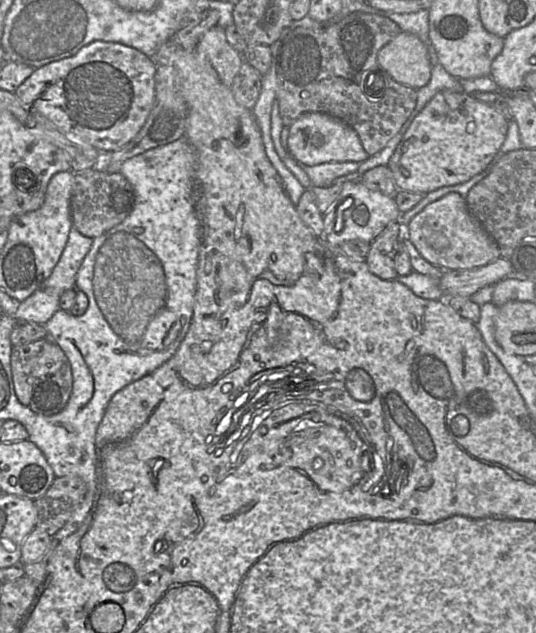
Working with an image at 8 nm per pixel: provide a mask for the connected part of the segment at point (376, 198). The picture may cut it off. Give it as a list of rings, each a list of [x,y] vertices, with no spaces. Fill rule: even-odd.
[[[346,181],[342,184],[340,199],[324,213],[321,238],[333,248],[338,248],[341,244],[353,240],[370,243],[390,223],[399,221],[402,214],[392,196],[369,189],[360,181]]]

